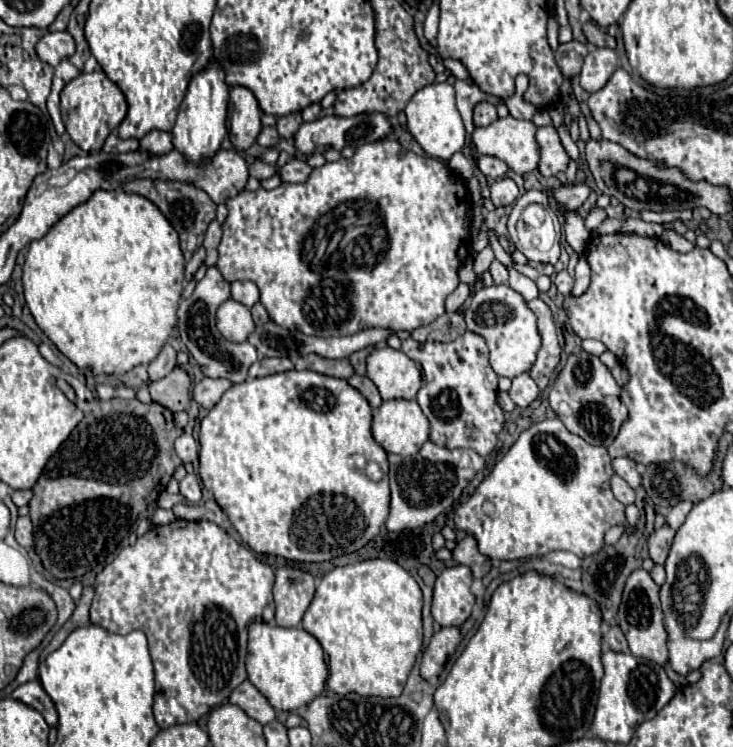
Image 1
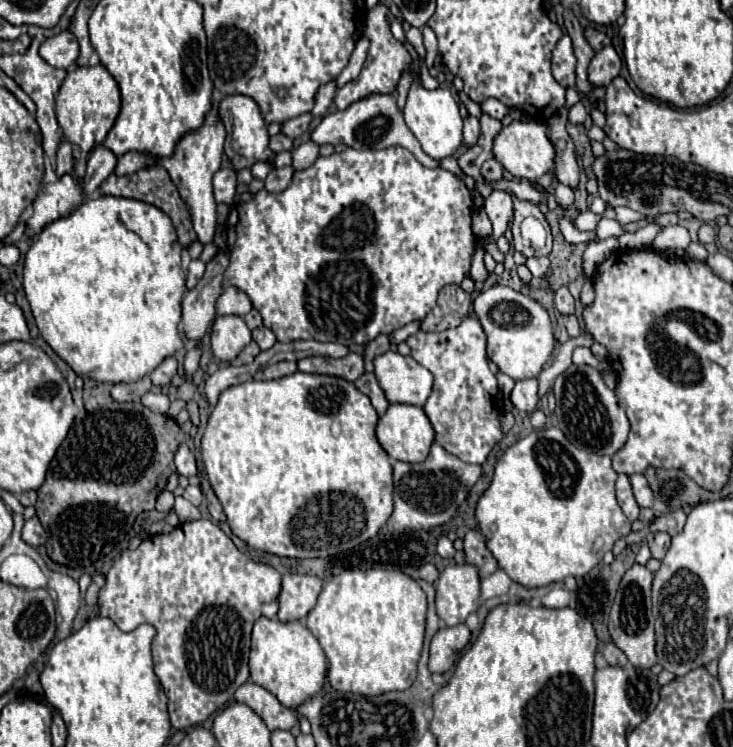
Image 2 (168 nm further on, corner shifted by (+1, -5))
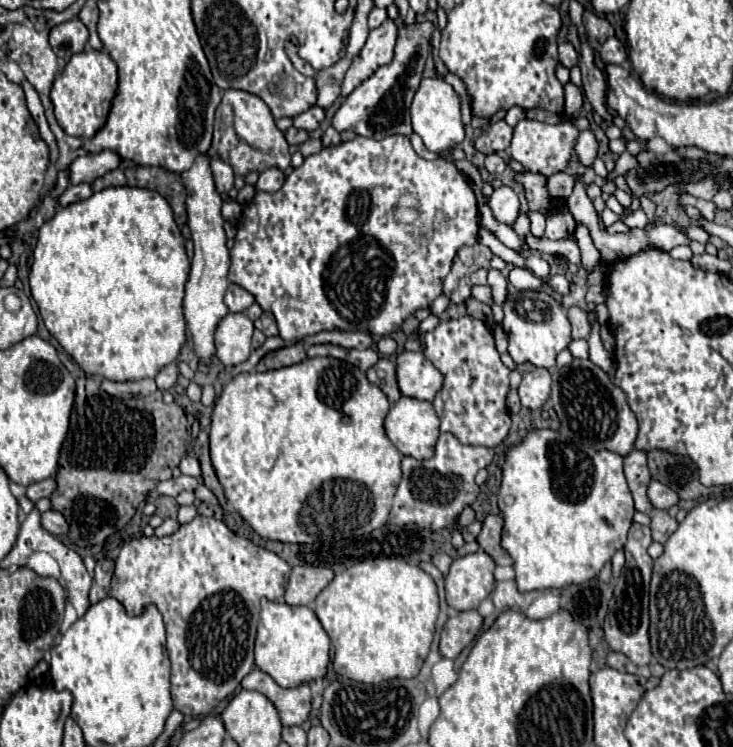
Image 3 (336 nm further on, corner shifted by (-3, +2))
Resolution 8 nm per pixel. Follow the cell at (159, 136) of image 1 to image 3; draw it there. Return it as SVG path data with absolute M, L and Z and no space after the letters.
M100 151L96 155L86 155L86 157L76 157L70 165L70 183L78 185L82 181L92 183L98 177L106 175L108 171L116 169L122 163L122 157L114 151Z

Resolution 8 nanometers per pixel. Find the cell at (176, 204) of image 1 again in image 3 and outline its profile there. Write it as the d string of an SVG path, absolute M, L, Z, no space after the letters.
M128 167L128 169L114 169L104 177L92 183L94 191L102 191L112 185L130 185L130 187L144 187L158 191L172 207L174 221L182 227L186 223L186 195L180 183L180 175L166 171L162 167Z

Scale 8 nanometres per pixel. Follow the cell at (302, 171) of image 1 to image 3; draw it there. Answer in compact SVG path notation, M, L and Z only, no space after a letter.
M270 167L270 169L266 169L266 171L260 173L260 179L258 179L258 183L256 183L256 189L258 189L258 191L276 193L276 191L284 185L284 179L286 179L284 171L280 171L280 169L276 169L276 167Z

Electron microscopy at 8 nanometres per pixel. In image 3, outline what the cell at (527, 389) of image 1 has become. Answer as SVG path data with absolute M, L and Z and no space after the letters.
M532 369L522 375L518 395L524 407L542 409L544 401L550 395L550 373L546 369Z

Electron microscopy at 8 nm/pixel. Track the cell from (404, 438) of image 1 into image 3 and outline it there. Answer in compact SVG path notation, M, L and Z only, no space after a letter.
M404 395L400 397L400 401L396 401L390 407L386 421L384 421L388 439L396 445L396 449L402 455L408 455L414 459L430 459L434 455L434 445L440 435L438 425L440 425L440 421L438 421L438 415L430 401L420 401L420 399L412 399L412 397L404 397Z

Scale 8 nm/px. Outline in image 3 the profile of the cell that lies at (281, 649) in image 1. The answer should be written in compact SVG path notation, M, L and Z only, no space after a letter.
M264 599L258 637L254 643L254 661L258 669L264 669L264 673L276 677L280 685L302 685L304 681L310 683L326 675L330 661L330 641L310 607L292 607Z

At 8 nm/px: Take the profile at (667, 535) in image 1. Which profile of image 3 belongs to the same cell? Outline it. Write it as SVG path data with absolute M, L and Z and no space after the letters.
M652 509L648 515L650 515L650 519L652 519L652 523L650 523L652 539L658 541L658 543L666 543L668 537L670 537L670 535L676 531L676 527L678 527L676 519L670 517L670 515L668 515L666 511L662 511L662 509Z

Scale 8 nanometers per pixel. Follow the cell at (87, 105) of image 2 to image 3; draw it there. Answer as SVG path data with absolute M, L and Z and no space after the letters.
M90 49L72 55L64 71L56 77L50 93L54 103L54 115L60 127L74 137L94 137L106 125L116 91L118 91L116 63L110 59L108 53Z

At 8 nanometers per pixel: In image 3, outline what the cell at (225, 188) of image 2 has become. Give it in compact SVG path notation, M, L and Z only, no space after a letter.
M212 159L210 161L210 169L212 169L212 175L214 175L214 183L216 183L216 189L218 193L228 193L232 187L234 187L234 171L228 163L220 161L220 159Z

